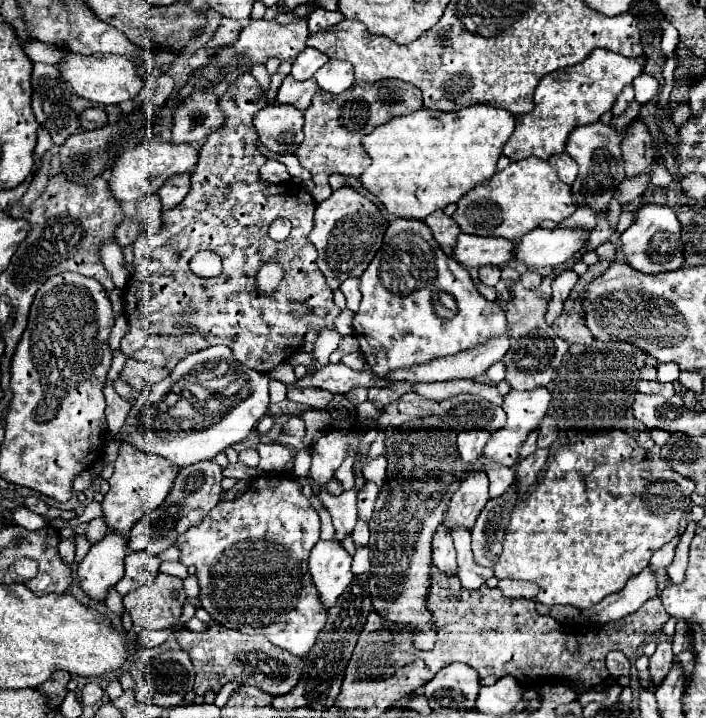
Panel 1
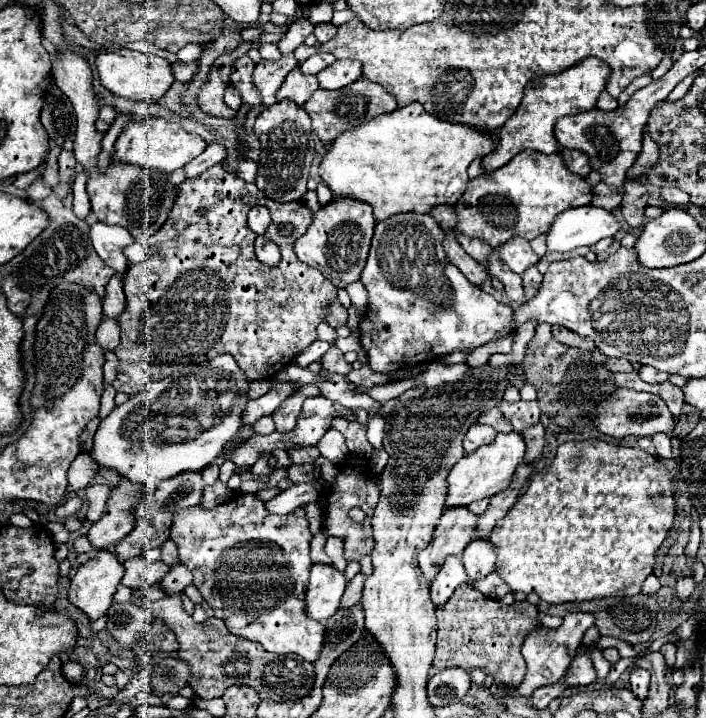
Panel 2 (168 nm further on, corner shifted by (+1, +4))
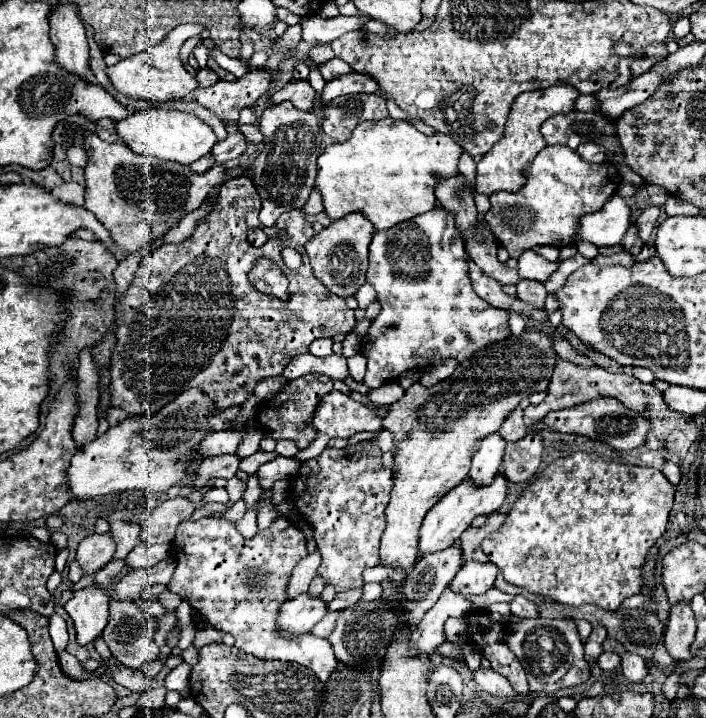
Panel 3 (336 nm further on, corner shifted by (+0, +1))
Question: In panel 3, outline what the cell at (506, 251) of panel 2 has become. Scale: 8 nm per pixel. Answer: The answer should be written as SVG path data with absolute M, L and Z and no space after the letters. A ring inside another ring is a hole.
M525 251L519 257L519 277L521 279L533 279L533 281L545 283L555 271L557 271L557 263L551 263L533 251Z

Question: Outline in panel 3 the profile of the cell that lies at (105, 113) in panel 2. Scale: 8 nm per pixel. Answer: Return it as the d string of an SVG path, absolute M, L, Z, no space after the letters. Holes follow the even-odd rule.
M99 119L95 133L99 139L103 139L107 143L123 143L123 139L115 131L115 121L111 121L111 119Z

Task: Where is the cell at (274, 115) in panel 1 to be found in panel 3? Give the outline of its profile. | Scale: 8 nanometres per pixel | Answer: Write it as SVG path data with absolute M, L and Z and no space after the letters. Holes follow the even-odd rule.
M291 101L265 109L259 119L259 129L265 135L265 151L255 159L253 169L245 175L249 175L257 193L263 199L259 219L265 227L271 227L281 213L291 209L303 209L303 205L307 203L309 193L313 191L315 161L323 149L323 131L317 113L299 111Z

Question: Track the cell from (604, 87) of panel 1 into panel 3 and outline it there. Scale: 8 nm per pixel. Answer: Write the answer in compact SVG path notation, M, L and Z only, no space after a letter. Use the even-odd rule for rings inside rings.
M555 85L553 89L541 89L535 93L517 95L513 105L511 105L509 119L507 119L505 133L503 133L501 141L497 141L497 145L493 145L493 149L489 153L485 153L483 159L477 163L475 191L485 193L485 195L493 195L499 191L517 193L527 183L525 169L531 165L533 157L543 147L547 147L545 139L539 133L539 127L543 125L545 119L549 119L557 113L573 111L575 97L577 97L577 89L569 89L567 85Z

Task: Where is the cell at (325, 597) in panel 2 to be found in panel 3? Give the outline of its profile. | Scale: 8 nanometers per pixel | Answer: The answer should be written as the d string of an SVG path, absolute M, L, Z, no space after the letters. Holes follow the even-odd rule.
M307 593L293 601L285 601L279 609L277 631L281 637L291 639L303 633L309 633L317 621L327 613L327 605L317 597L311 599Z

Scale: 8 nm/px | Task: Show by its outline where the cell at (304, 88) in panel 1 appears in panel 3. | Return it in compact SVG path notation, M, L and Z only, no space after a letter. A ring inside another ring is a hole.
M289 81L285 87L281 87L279 91L275 91L269 97L269 101L273 105L283 103L283 101L291 101L301 111L313 111L315 97L317 97L317 93L309 85L309 81Z

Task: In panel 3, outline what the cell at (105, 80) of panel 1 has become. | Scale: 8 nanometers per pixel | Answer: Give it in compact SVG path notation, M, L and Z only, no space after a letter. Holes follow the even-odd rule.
M185 23L185 25L175 27L153 49L143 51L143 53L133 55L133 57L127 57L113 67L107 67L111 83L115 85L115 89L119 93L123 93L127 97L133 97L133 99L147 99L147 101L159 101L159 103L169 101L169 99L183 99L187 93L197 89L199 83L197 83L197 77L191 75L185 69L185 65L179 57L179 49L181 49L181 45L185 43L187 37L199 35L203 31L205 31L205 27L195 25L195 23Z

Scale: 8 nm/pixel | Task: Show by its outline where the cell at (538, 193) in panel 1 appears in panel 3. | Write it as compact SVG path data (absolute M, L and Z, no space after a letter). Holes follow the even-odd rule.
M551 145L537 153L527 171L527 185L519 193L491 195L491 211L485 215L485 221L511 259L519 259L523 251L535 245L553 245L557 249L575 245L579 219L585 213L599 211L619 189L621 181L617 165L585 163L577 151Z

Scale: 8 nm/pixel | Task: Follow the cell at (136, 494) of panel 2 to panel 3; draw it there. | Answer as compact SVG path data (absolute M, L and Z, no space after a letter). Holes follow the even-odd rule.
M89 535L85 537L75 553L75 561L81 565L83 575L97 573L107 561L111 561L115 553L115 541L113 537L107 535Z

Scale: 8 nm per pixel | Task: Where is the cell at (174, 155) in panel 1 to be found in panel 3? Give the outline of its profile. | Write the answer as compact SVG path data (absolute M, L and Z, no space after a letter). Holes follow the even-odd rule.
M157 107L137 111L137 113L125 117L123 121L117 121L115 129L125 139L127 147L131 151L141 153L141 155L155 155L159 159L177 161L183 165L191 165L199 157L207 155L213 149L213 145L217 143L213 129L207 123L203 123L199 117L179 113L179 111L165 111L165 109L157 109Z

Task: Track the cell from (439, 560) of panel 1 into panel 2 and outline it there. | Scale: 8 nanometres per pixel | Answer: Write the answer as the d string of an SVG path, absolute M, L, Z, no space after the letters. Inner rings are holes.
M446 556L442 568L438 570L438 574L432 582L432 602L434 602L434 606L444 604L452 596L452 592L464 582L468 582L468 574L462 566L460 556Z

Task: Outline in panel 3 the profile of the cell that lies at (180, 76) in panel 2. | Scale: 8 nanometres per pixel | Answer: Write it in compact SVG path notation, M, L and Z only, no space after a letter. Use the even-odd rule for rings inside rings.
M209 67L199 69L199 71L197 71L197 79L199 79L199 85L201 85L201 87L211 87L211 85L215 85L215 83L219 81L217 73L215 73L213 69L209 69Z

